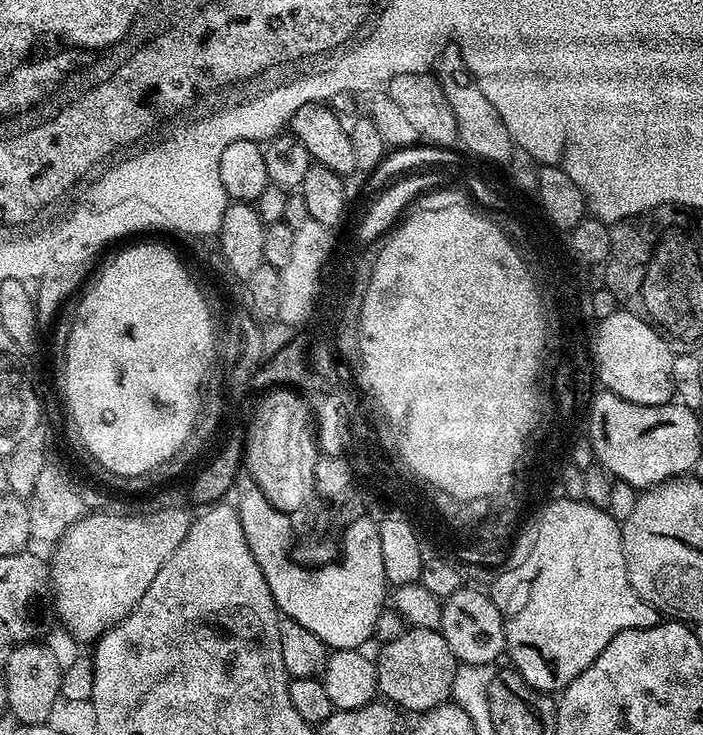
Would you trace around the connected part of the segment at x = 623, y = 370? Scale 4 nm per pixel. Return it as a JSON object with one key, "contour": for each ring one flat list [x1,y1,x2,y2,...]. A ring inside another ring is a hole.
{"contour":[[618,311,610,314,608,324,600,332,600,361,595,371,604,375,603,387,618,392,627,400,664,402,670,396,673,353,668,353,669,341,645,320,637,320,633,312]]}

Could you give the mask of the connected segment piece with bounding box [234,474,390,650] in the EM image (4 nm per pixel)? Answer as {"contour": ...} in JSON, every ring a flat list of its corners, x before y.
{"contour":[[247,474,235,477,234,488,240,491,234,507,240,515,246,542,254,554,254,562,258,562,266,578,266,586,270,586,277,609,287,619,298,622,298,626,306,626,310,634,318,634,329,649,363,649,363,644,373,639,375,623,386,608,386,593,390,588,381,572,379,541,376,541,371,525,357,523,352,527,346,550,340,552,340,564,332,568,332,572,305,574,284,560,284,544,288,544,289,536,294,533,294,527,288,521,289,513,274,507,262,494,260,485]]}

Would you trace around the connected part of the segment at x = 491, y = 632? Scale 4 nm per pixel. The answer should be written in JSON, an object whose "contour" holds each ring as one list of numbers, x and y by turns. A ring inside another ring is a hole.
{"contour":[[461,586,454,594,446,597,438,631,446,638,460,664,495,665,496,659,505,655,504,616,487,591,479,592,476,588]]}

